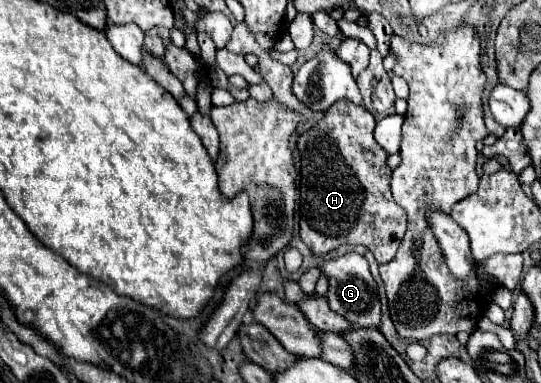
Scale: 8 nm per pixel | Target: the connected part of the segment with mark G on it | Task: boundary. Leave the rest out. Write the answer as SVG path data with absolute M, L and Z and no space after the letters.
M345 253L341 257L335 259L327 259L319 265L319 271L329 279L329 291L327 291L327 303L329 307L339 313L341 317L345 317L349 323L353 323L355 327L379 327L379 319L381 319L381 303L379 303L379 295L377 295L377 287L375 281L369 273L369 265L367 259L359 253Z

